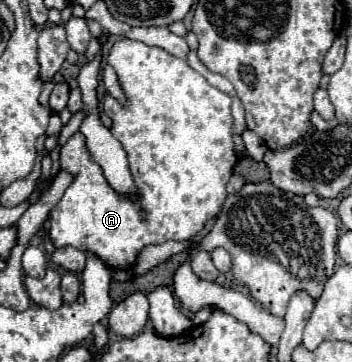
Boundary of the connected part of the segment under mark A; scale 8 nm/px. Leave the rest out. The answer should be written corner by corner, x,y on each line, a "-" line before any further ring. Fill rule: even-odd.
121,38
113,44
109,56
107,56
107,64
115,66
115,72
117,72
117,78
119,78
119,84
121,84
121,90
123,94
127,96
127,102
125,105
120,105
114,98
104,96
102,102
103,113
107,114
111,120
113,120
113,126
111,126
111,132
113,136
121,142
121,146
125,148
127,152
127,158
129,158
129,168
131,168
131,176
133,176
133,182
137,186
137,192
139,196
135,196
135,200
113,200
113,188
107,184
105,176
103,176
103,170
91,160
89,152
87,152
87,144
85,144
85,136
83,134
73,134
65,146
61,146
61,154
59,154
59,162
61,162
61,170
69,172
73,176
73,182
69,184
69,188
65,190
63,198
57,202
57,206
51,210
51,242
55,248
63,248
63,246
73,246
73,248
79,248
83,252
91,252
95,256
99,256
109,268
113,270
129,270
133,268
133,264
137,262
137,256
141,254
141,250
149,244
163,244
167,240
177,240
177,242
185,242
185,240
191,240
203,226
207,220
211,220
213,216
219,214
225,198
227,198
227,190
225,190
225,184
227,180
231,178
233,174
233,166
235,162
239,160
239,156
245,156
245,144
243,144
243,138
241,136
235,136
233,134
233,116
231,116
231,98
213,88
199,72
195,72
185,60
181,58
175,58
171,56
169,52
165,52
163,48
157,48
157,46
147,46
143,42
135,42
135,40
129,40
129,38

